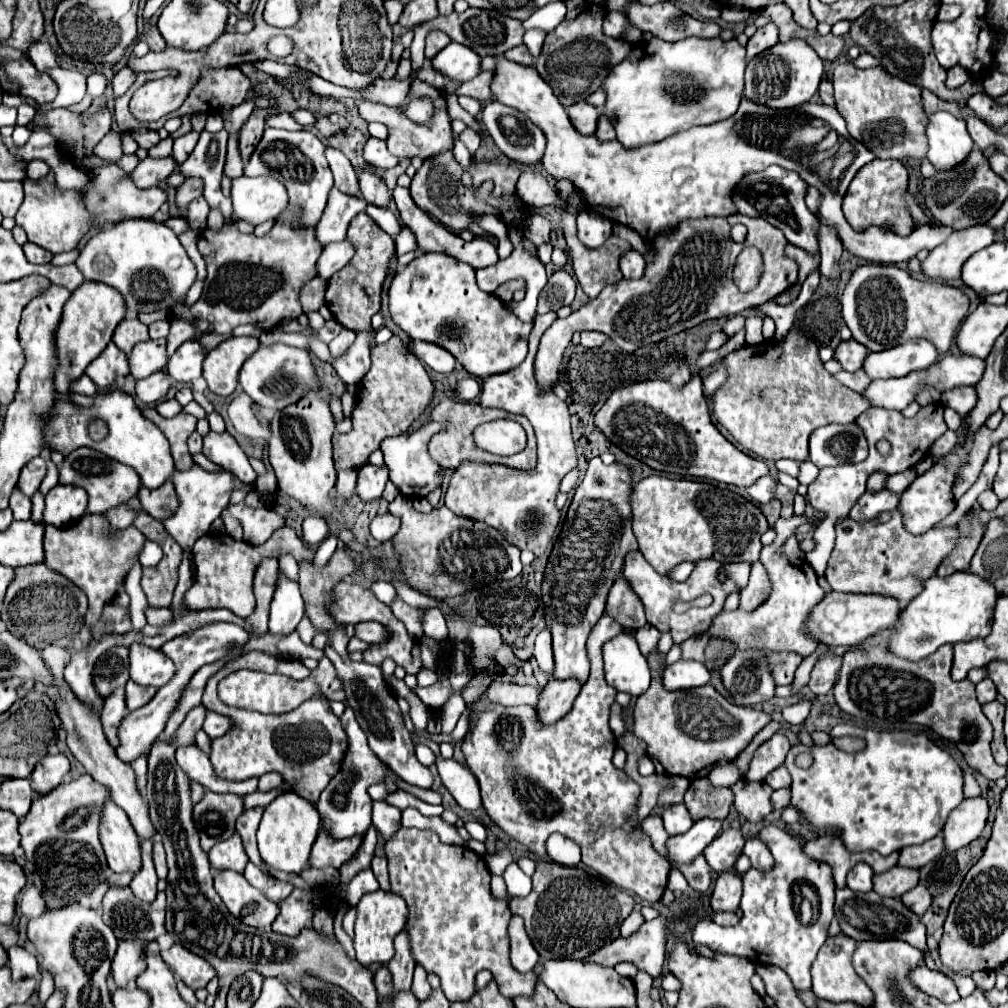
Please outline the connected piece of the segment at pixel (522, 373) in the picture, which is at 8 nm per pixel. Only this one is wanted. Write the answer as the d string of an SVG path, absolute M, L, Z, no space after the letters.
M556 312L536 316L526 360L514 370L484 378L480 394L482 406L502 408L512 414L522 414L530 420L538 438L538 466L534 471L525 472L501 464L462 462L462 466L454 470L444 496L445 506L457 516L480 520L490 524L492 528L498 528L506 536L506 540L512 540L520 550L532 550L536 556L546 550L560 522L560 512L554 506L558 486L562 478L576 466L576 448L570 434L568 406L554 392L542 392L534 376L534 356L540 336L554 320Z

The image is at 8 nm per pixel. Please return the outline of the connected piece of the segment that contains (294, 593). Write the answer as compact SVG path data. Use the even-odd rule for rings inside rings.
M280 574L278 588L270 608L270 634L272 636L288 636L296 630L298 622L304 616L304 600L298 584L290 582Z

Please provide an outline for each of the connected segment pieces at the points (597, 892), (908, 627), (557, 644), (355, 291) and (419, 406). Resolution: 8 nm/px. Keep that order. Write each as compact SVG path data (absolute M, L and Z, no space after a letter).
M542 860L536 864L536 872L532 876L532 892L526 898L512 898L510 912L524 918L526 934L530 936L536 952L544 960L562 960L562 958L582 960L590 956L590 952L596 952L602 944L612 942L614 938L620 936L620 924L632 912L634 904L636 904L634 898L626 890L598 876L588 874L580 866L562 866L552 860Z
M954 572L952 576L932 576L924 582L924 590L902 610L896 632L890 636L890 650L906 660L922 660L944 644L970 642L986 638L992 630L992 614L998 592L990 580L982 580L972 572Z
M592 458L582 482L576 488L560 536L554 542L544 570L542 600L546 606L544 620L554 640L554 678L558 680L578 678L582 684L588 680L590 660L586 640L590 636L590 628L594 628L598 618L604 614L608 590L614 584L610 566L620 548L620 540L632 522L630 490L630 468L620 464L606 466L600 458Z
M366 212L358 214L348 228L348 240L356 246L354 258L328 280L328 290L326 290L326 306L334 314L334 318L348 330L354 332L364 332L372 330L370 318L380 312L380 292L384 278L388 274L388 264L390 258L394 256L394 242L386 232L366 216Z
M392 336L386 344L374 346L372 368L358 386L358 398L352 416L352 432L334 436L336 470L364 466L368 462L368 456L380 448L380 442L384 438L404 434L430 404L432 392L434 386L422 362L404 348L404 342L398 336Z

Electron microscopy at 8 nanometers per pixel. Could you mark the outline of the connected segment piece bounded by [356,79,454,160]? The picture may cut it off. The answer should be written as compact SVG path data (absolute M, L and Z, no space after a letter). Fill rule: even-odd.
M414 80L410 89L411 97L430 97L435 104L434 118L428 122L428 124L416 124L412 120L408 120L402 110L398 108L386 106L386 104L380 104L380 102L372 102L372 100L366 100L366 98L356 98L358 102L358 110L360 114L364 114L366 122L382 122L384 126L388 126L388 150L398 156L398 158L430 158L430 156L436 156L440 152L446 152L446 150L452 150L452 140L454 140L454 134L452 134L452 128L450 128L450 116L447 111L446 100L444 93L429 83Z

